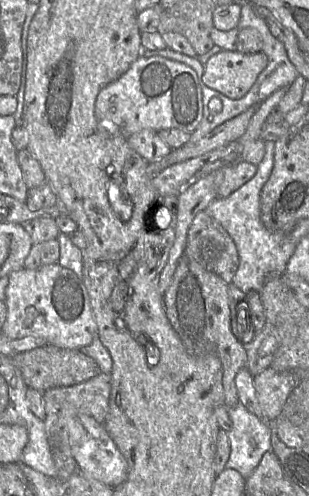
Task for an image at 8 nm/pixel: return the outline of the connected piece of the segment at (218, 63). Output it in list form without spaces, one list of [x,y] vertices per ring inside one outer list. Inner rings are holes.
[[[222,50],[205,64],[202,82],[230,99],[241,99],[266,65],[267,56],[263,52],[244,54]]]

